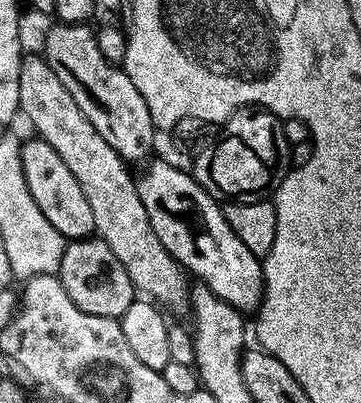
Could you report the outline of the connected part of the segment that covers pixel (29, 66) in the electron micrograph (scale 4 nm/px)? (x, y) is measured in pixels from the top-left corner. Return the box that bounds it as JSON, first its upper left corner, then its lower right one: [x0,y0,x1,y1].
[19,55,189,313]

